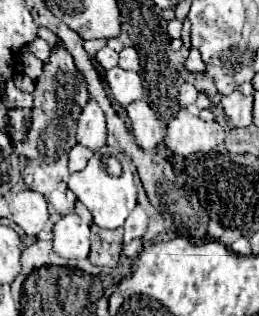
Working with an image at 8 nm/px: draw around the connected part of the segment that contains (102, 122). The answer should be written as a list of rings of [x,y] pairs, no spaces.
[[[88,99],[88,103],[82,107],[78,119],[78,133],[76,139],[80,145],[90,147],[90,149],[100,149],[106,143],[106,119],[104,119],[104,111],[100,109],[100,105],[94,99]]]

